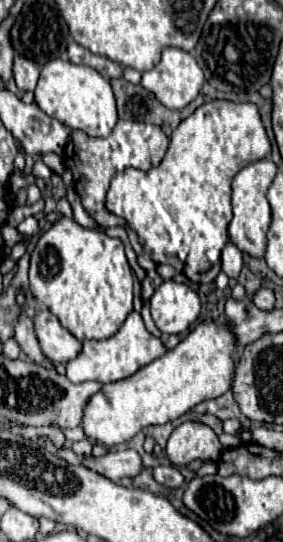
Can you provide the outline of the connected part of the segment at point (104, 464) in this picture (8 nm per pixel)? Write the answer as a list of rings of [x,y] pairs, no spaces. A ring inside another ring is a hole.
[[[64,449],[58,455],[72,465],[84,465],[116,483],[126,475],[136,477],[142,473],[142,457],[138,455],[136,449],[112,451],[112,453],[106,453],[104,457],[78,457],[72,449]]]

